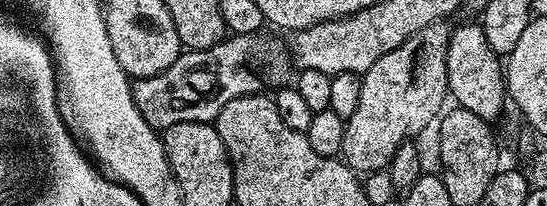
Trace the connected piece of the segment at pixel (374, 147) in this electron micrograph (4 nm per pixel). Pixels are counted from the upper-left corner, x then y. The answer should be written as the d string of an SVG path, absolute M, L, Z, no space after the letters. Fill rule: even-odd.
M441 21L421 28L421 32L393 48L393 52L385 52L373 68L361 75L361 96L357 108L345 120L347 127L341 151L342 161L360 175L370 170L386 171L399 146L414 139L414 134L421 133L440 117L443 101L449 98L447 49L452 27L447 25Z

